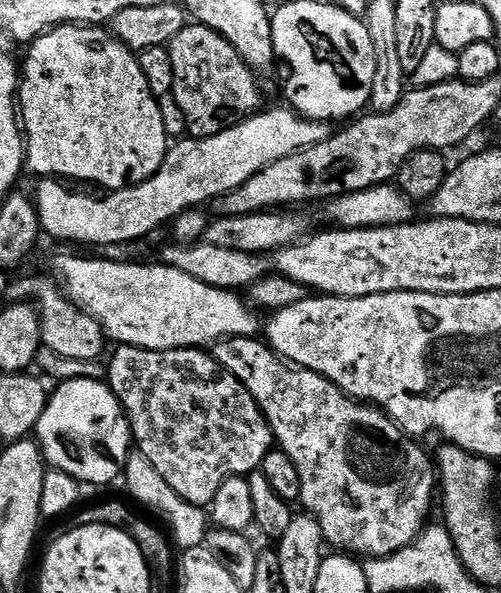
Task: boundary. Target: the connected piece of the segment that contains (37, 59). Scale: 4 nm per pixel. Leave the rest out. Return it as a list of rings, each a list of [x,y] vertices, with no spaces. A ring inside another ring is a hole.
[[[71,24],[69,26],[55,26],[54,29],[46,31],[45,34],[41,34],[38,38],[35,38],[33,42],[29,43],[28,49],[30,50],[26,54],[26,66],[21,67],[20,70],[20,85],[18,87],[18,92],[16,95],[16,101],[20,107],[20,125],[24,131],[24,162],[34,174],[42,174],[43,179],[50,180],[71,180],[70,178],[75,178],[78,182],[95,182],[98,186],[107,186],[105,189],[107,191],[113,192],[116,190],[123,190],[125,186],[135,186],[140,184],[144,180],[148,180],[156,171],[162,167],[162,162],[166,158],[166,151],[168,149],[168,141],[166,142],[166,122],[162,119],[162,110],[160,107],[159,99],[155,98],[154,93],[148,88],[148,80],[144,80],[144,72],[140,68],[135,51],[126,49],[113,34],[107,32],[102,28],[95,28],[90,24]]]

